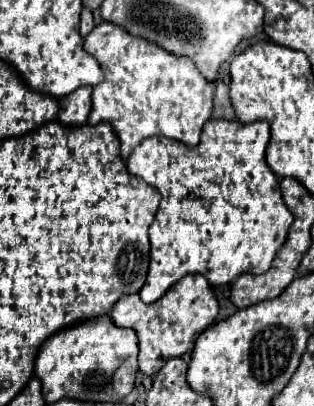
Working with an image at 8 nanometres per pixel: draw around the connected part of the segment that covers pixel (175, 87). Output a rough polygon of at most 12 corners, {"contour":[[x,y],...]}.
{"contour":[[110,22],[84,38],[104,82],[88,124],[124,160],[150,136],[200,142],[216,84]]}

